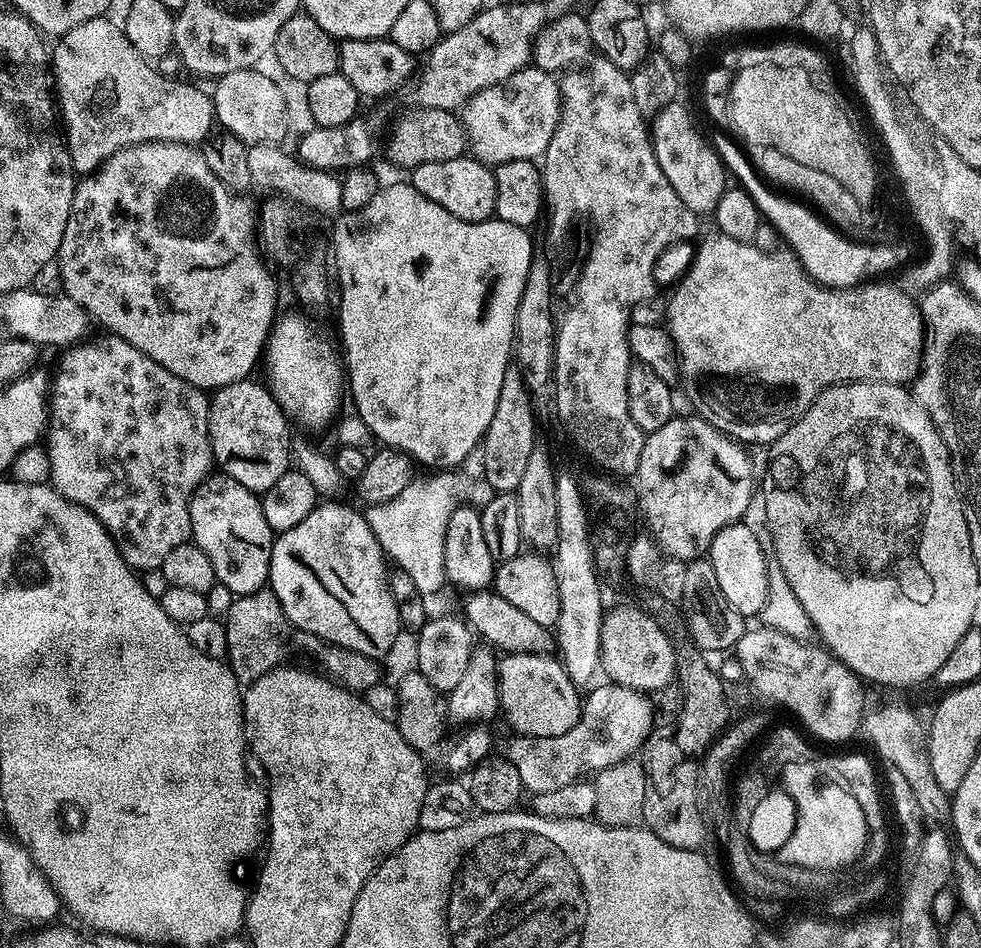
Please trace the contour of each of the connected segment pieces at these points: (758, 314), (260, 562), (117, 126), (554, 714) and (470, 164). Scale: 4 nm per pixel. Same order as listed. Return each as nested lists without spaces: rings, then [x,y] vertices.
[[[713,234],[709,240],[701,242],[700,249],[697,250],[684,281],[677,286],[676,293],[672,296],[672,305],[668,308],[666,331],[676,346],[678,376],[679,379],[684,379],[684,392],[692,403],[691,411],[733,441],[745,440],[748,444],[770,446],[791,426],[793,420],[798,419],[819,398],[825,388],[830,388],[833,384],[853,382],[908,386],[919,376],[920,367],[926,359],[926,329],[924,317],[920,314],[920,305],[895,283],[868,282],[854,288],[825,288],[805,272],[795,256],[783,256],[782,252],[777,250],[772,253],[760,253],[753,243],[743,244],[734,238]]]
[[[209,474],[190,502],[192,540],[210,558],[217,581],[228,586],[233,597],[257,592],[268,584],[274,533],[260,502],[257,493],[223,474]]]
[[[104,16],[94,18],[90,22],[82,22],[82,26],[74,26],[74,30],[65,32],[63,36],[59,37],[55,41],[56,44],[51,45],[50,48],[50,76],[54,81],[54,96],[58,101],[58,112],[62,117],[62,128],[66,133],[66,143],[68,146],[68,153],[72,159],[72,167],[77,173],[87,174],[97,167],[109,155],[110,148],[107,148],[104,144],[92,145],[88,141],[88,136],[104,136],[104,140],[111,146],[127,146],[135,144],[137,141],[147,142],[149,140],[166,140],[174,142],[176,144],[190,144],[193,146],[199,145],[206,137],[208,133],[212,131],[214,127],[214,100],[211,95],[204,96],[203,92],[194,88],[190,84],[183,84],[180,80],[170,80],[167,75],[161,74],[155,67],[150,65],[149,57],[138,54],[138,50],[134,50],[134,46],[130,46],[130,38],[126,38],[123,27],[119,23],[116,24],[112,20],[108,20]]]
[[[513,652],[498,664],[500,707],[521,736],[557,736],[566,734],[578,722],[582,696],[568,677],[563,663],[555,655]]]
[[[465,154],[442,162],[426,162],[411,169],[410,176],[412,187],[466,222],[477,224],[483,220],[493,219],[496,215],[495,171],[489,165],[472,159],[471,155]]]

